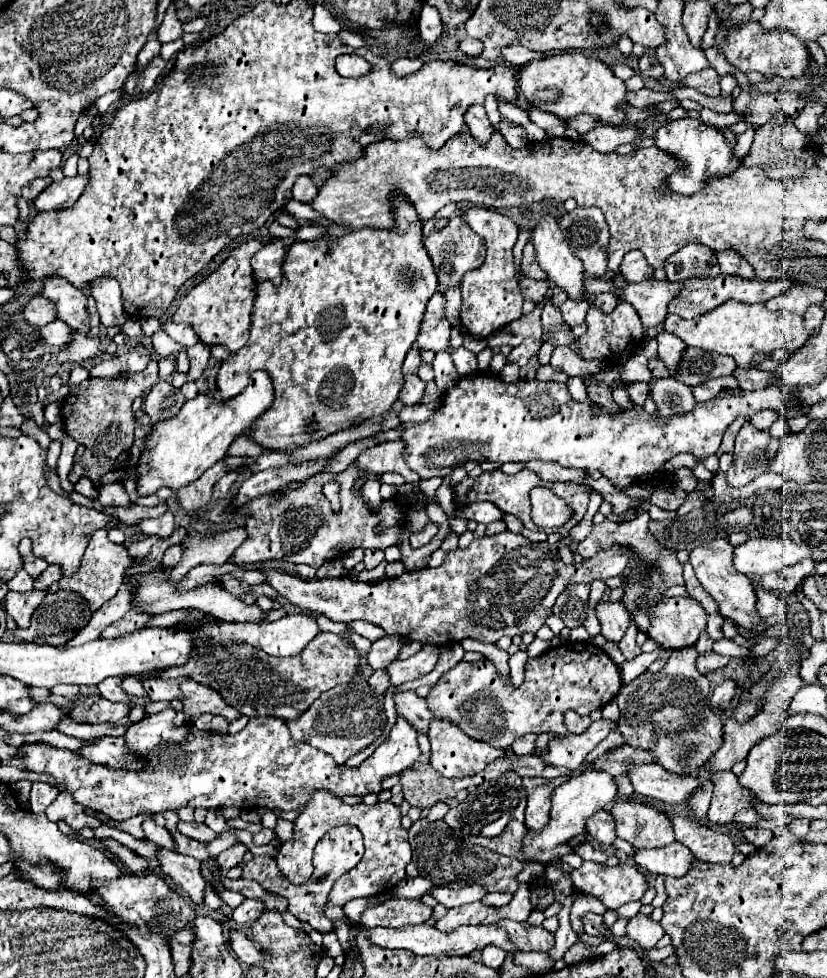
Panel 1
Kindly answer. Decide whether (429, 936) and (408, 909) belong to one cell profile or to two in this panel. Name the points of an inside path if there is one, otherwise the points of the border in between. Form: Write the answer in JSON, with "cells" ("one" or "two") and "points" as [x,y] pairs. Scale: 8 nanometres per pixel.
{"cells":"two","points":[[360,922],[365,928],[375,928],[379,925],[386,926],[387,928],[402,928],[402,926],[416,926],[416,924],[425,923]]}

